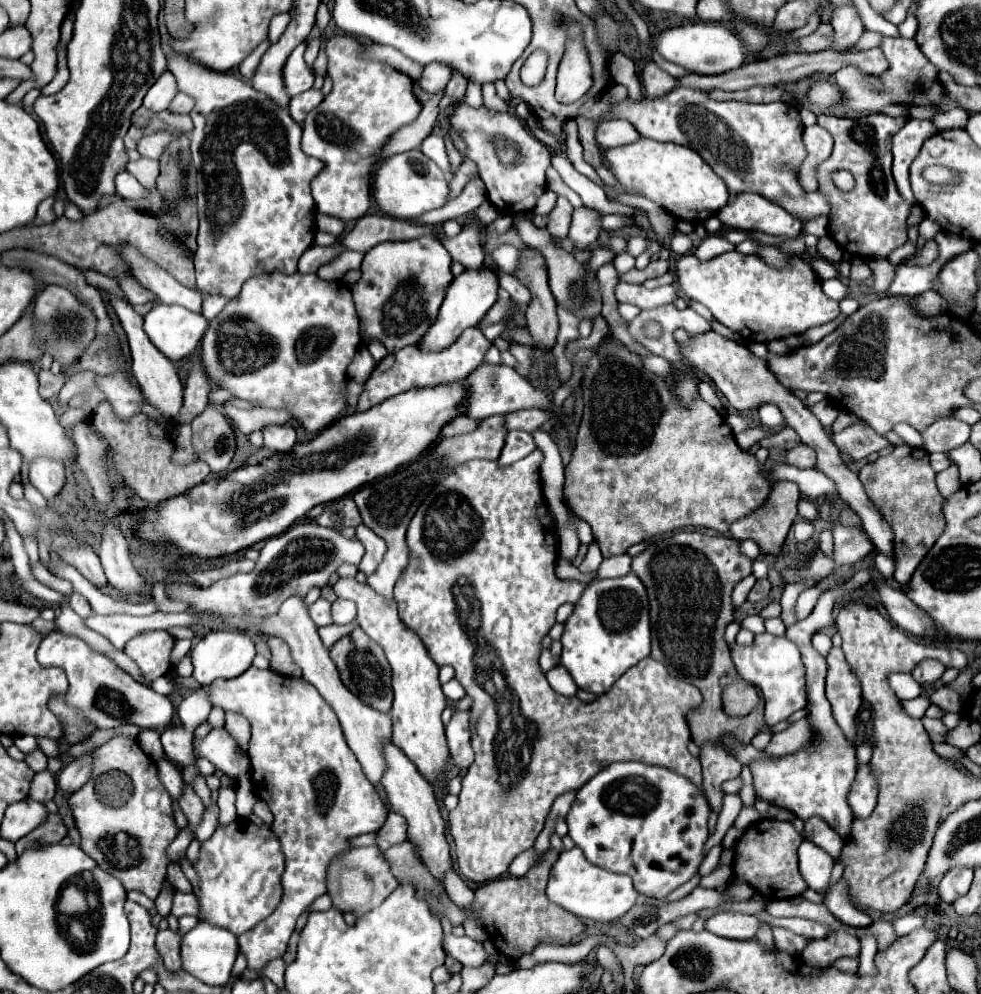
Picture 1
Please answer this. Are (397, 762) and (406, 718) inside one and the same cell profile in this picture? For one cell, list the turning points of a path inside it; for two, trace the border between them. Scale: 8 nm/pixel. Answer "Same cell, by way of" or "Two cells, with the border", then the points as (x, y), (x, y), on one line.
Two cells, with the border (391, 740), (392, 744), (401, 749), (409, 758), (409, 761), (417, 767), (419, 773), (433, 786)

